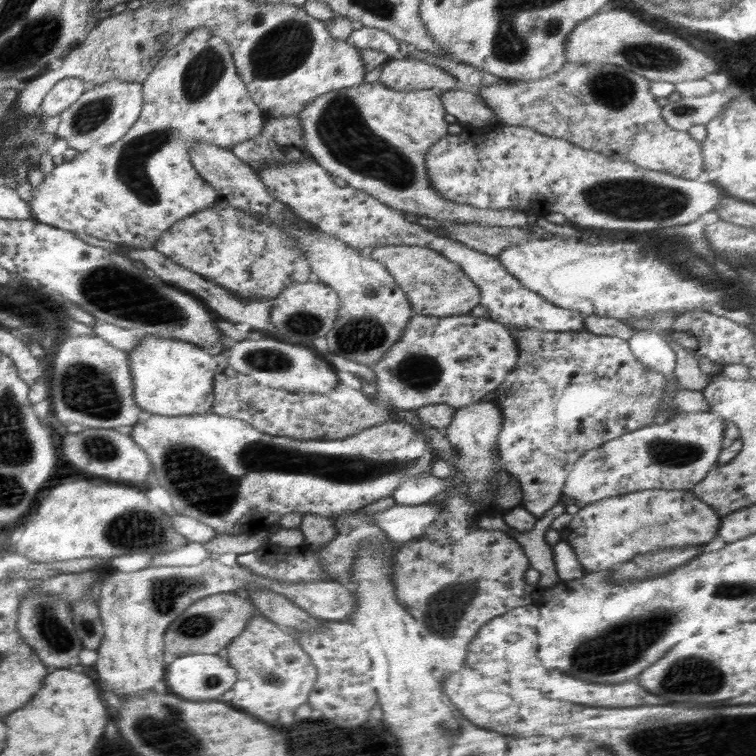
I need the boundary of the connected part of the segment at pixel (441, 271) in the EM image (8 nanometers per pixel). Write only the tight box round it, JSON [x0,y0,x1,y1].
[369,245,479,317]

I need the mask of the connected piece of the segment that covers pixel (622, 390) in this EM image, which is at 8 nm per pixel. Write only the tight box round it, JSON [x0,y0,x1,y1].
[492,327,667,519]

